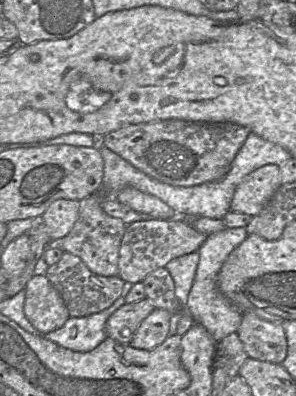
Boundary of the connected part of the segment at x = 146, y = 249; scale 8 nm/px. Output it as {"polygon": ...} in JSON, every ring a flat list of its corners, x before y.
{"polygon":[[153,219,126,225,118,256,118,276,124,282,137,283,154,270,165,267,172,259,196,252,207,235,194,229,185,219]]}

